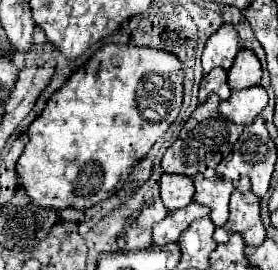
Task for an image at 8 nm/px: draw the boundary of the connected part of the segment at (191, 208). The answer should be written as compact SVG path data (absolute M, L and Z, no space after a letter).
M191 202L189 206L181 210L173 210L167 214L165 220L161 220L157 226L153 226L153 242L155 244L169 244L177 242L181 232L197 218L209 216L209 208L201 206L197 202Z

